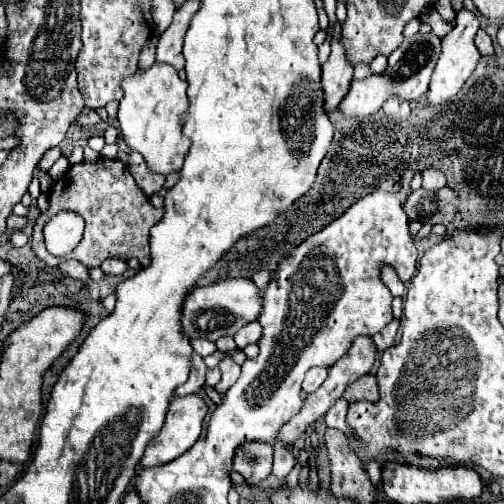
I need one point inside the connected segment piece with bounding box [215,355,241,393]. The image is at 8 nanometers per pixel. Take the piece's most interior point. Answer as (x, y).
(230, 369)

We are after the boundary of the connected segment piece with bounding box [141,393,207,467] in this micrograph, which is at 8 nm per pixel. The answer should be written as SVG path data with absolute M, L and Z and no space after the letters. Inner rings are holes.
M193 393L193 395L187 395L187 397L173 397L173 401L169 405L169 411L167 411L165 425L163 425L161 433L147 445L145 455L141 459L141 465L143 467L165 465L165 463L173 461L175 457L183 455L185 451L189 451L197 443L197 439L201 435L205 415L207 415L207 401L203 399L203 395Z

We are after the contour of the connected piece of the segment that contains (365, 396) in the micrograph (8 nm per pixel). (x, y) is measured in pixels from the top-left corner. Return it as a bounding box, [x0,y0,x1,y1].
[343,373,379,403]

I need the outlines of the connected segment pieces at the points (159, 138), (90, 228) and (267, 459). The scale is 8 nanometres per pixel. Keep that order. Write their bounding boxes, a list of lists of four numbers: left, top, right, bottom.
[[117,63,191,177],[33,157,163,267],[233,443,273,485]]

